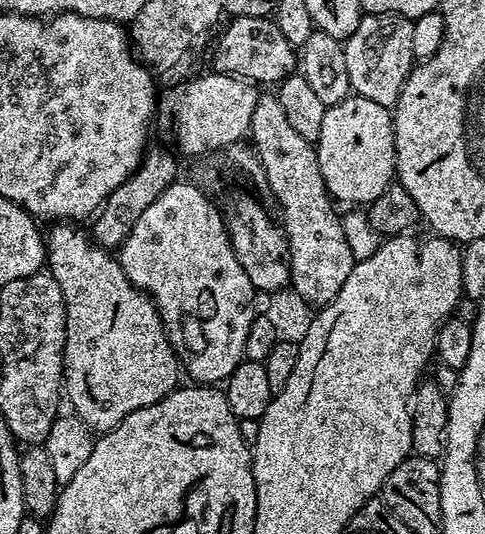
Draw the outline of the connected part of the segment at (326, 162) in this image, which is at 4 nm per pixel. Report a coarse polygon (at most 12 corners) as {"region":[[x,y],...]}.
{"region":[[351,93],[326,108],[316,150],[339,204],[396,179],[391,108]]}

